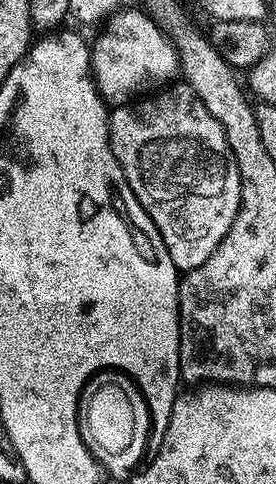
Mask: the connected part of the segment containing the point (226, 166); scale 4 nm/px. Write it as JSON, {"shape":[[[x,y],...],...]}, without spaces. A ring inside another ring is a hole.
{"shape":[[[170,84],[149,96],[139,97],[133,102],[127,102],[124,106],[116,106],[110,110],[110,147],[116,160],[120,160],[120,168],[124,168],[128,188],[132,188],[136,200],[140,200],[140,204],[144,208],[144,212],[148,212],[152,224],[156,224],[156,228],[164,240],[164,248],[168,248],[168,256],[172,256],[174,267],[180,272],[200,268],[200,264],[204,264],[204,260],[208,260],[208,256],[212,256],[212,252],[216,252],[216,244],[220,244],[220,240],[224,240],[228,228],[232,228],[232,220],[236,220],[236,212],[240,208],[240,192],[242,191],[240,168],[236,168],[236,156],[232,156],[232,148],[228,148],[224,128],[220,128],[216,116],[212,116],[212,112],[208,112],[208,108],[204,108],[204,100],[200,100],[200,96],[196,96],[196,92],[192,92],[190,86]]]}

